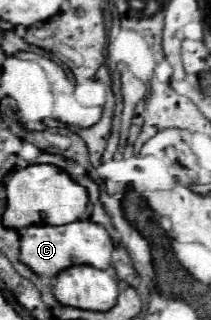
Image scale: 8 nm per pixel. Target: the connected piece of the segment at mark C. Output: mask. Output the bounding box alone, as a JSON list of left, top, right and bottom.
[19,221,113,277]

